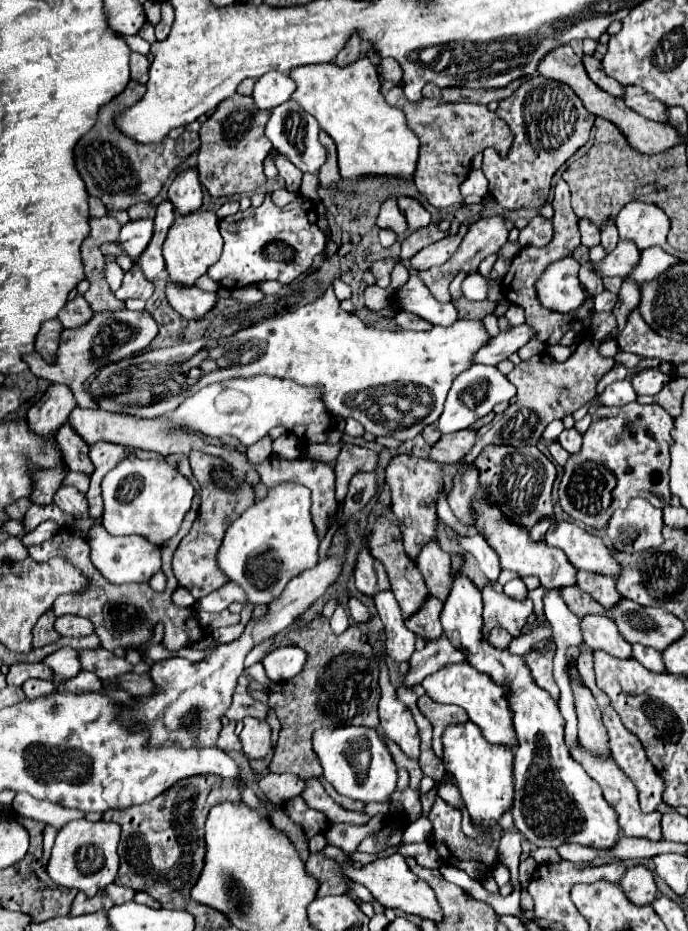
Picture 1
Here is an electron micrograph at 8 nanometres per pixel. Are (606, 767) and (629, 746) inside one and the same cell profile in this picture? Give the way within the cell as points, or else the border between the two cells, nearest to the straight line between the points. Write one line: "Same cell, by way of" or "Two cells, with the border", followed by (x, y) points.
Two cells, with the border (613, 755), (617, 765), (637, 786), (641, 811), (644, 814), (649, 814), (657, 810)

